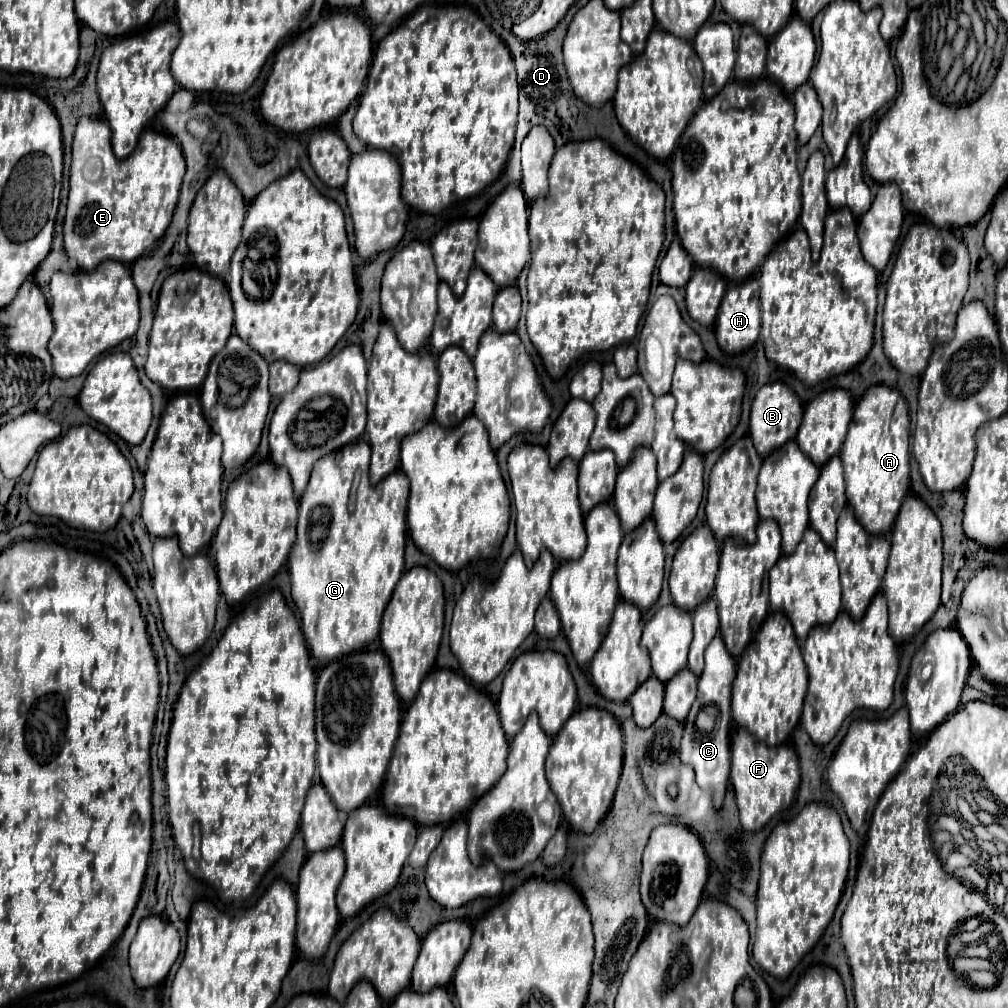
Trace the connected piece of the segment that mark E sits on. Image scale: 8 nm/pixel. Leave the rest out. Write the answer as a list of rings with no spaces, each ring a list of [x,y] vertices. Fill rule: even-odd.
[[[80,117],[72,141],[70,195],[64,217],[64,249],[68,257],[78,263],[78,269],[94,271],[104,259],[134,263],[136,259],[146,255],[170,225],[184,173],[186,159],[182,155],[182,147],[170,135],[158,133],[154,129],[144,129],[134,153],[126,159],[118,159],[112,153],[112,131],[106,119]]]

